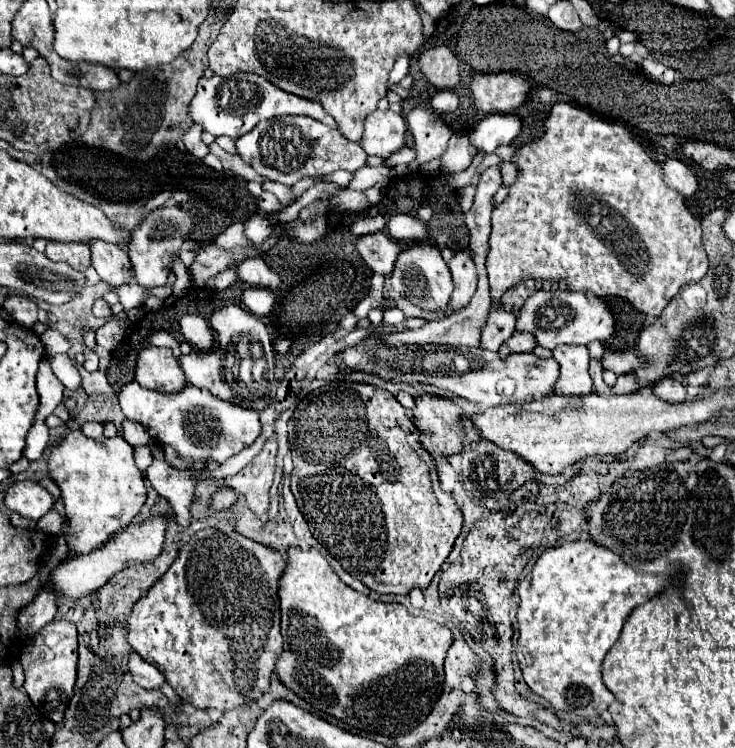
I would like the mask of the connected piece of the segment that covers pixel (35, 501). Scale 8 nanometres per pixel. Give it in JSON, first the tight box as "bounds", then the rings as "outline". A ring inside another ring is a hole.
{"bounds":[4,481,54,521],"outline":[[[34,481],[16,483],[4,495],[4,505],[10,511],[14,511],[22,517],[30,517],[34,521],[38,521],[42,515],[46,515],[52,509],[52,503],[54,503],[54,499],[50,497],[50,493]]]}

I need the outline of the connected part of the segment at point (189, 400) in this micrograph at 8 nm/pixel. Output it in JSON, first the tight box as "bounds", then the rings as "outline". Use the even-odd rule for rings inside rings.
{"bounds":[118,381,262,463],"outline":[[[132,381],[122,387],[118,399],[126,419],[142,423],[152,433],[152,437],[158,437],[158,441],[164,445],[172,445],[186,459],[214,459],[224,463],[232,455],[250,447],[262,433],[256,411],[236,409],[236,405],[216,401],[216,397],[210,393],[190,385],[180,395],[160,395],[156,391],[142,389],[136,381]]]}

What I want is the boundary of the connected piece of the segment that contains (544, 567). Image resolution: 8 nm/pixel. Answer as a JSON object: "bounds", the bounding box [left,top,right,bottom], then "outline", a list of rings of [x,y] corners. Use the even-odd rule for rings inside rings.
{"bounds":[516,539,668,719],"outline":[[[590,539],[564,543],[560,547],[548,549],[540,555],[532,571],[524,577],[518,587],[520,605],[518,605],[518,643],[516,657],[518,665],[524,673],[526,685],[540,697],[544,697],[554,711],[572,713],[584,719],[592,719],[602,715],[610,703],[614,701],[612,693],[602,683],[602,659],[616,643],[622,625],[628,613],[636,607],[652,599],[668,585],[666,575],[650,575],[632,569],[622,563],[612,551],[598,547]]]}

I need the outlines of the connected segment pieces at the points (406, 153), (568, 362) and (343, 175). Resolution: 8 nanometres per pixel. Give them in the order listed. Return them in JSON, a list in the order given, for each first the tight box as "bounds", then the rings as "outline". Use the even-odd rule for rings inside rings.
[{"bounds":[388,147,416,167],"outline":[[[404,147],[396,155],[392,155],[392,159],[388,159],[388,165],[396,167],[400,163],[408,163],[408,161],[414,161],[414,159],[416,159],[416,149],[414,147]]]},{"bounds":[554,345,592,395],"outline":[[[560,345],[554,351],[554,359],[560,365],[560,379],[556,383],[556,393],[582,395],[592,391],[589,365],[590,355],[587,347],[581,345]]]},{"bounds":[324,171,352,189],"outline":[[[336,171],[336,173],[328,175],[328,177],[324,177],[324,181],[336,183],[336,185],[338,185],[338,187],[342,187],[342,189],[350,183],[350,179],[352,179],[352,173],[350,173],[350,171]]]}]

